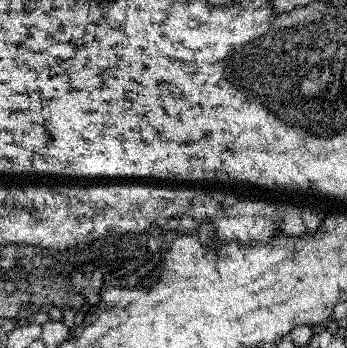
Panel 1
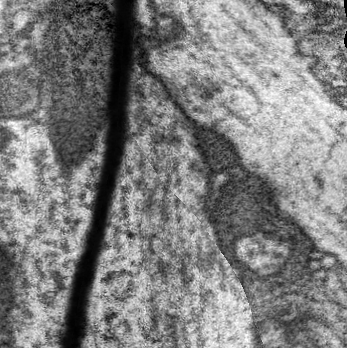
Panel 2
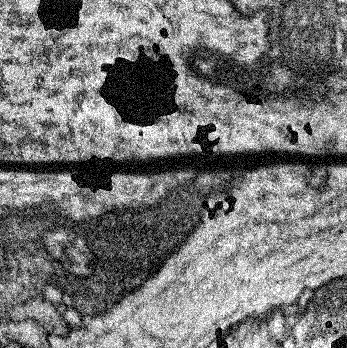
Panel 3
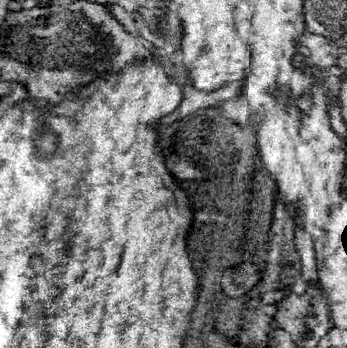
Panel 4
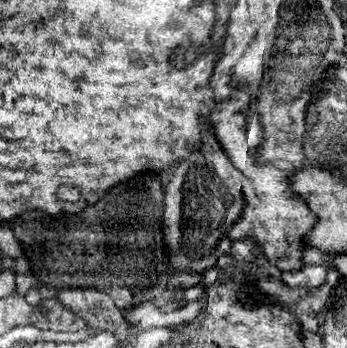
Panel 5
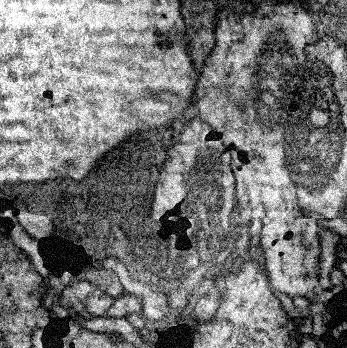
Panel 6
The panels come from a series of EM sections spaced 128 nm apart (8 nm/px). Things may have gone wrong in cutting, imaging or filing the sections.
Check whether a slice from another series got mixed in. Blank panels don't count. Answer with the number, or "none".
none

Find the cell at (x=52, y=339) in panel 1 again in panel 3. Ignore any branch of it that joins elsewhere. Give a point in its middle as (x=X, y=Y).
(x=28, y=334)

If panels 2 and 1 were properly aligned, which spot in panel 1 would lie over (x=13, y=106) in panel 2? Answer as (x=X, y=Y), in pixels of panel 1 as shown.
(x=269, y=9)

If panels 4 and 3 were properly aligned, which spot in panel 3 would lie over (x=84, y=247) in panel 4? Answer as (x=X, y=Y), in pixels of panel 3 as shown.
(x=101, y=117)

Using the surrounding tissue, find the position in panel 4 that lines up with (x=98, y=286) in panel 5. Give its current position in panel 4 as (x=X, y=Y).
(x=262, y=254)

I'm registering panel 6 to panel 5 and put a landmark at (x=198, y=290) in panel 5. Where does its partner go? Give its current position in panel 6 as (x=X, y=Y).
(x=222, y=280)

